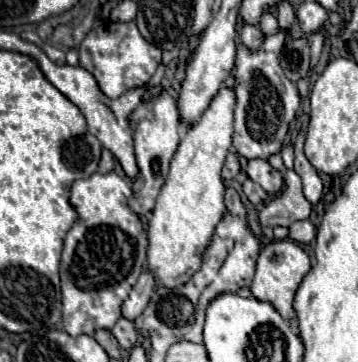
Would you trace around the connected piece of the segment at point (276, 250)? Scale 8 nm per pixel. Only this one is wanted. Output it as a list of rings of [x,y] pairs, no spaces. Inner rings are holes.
[[[291,239],[273,241],[273,243],[265,245],[265,249],[259,253],[255,277],[253,277],[253,283],[251,283],[251,293],[259,301],[271,303],[279,311],[279,315],[285,321],[289,321],[289,319],[295,317],[293,297],[295,297],[295,293],[297,293],[303,277],[309,273],[309,269],[311,269],[311,263],[309,263],[307,253],[301,247],[297,247]]]

